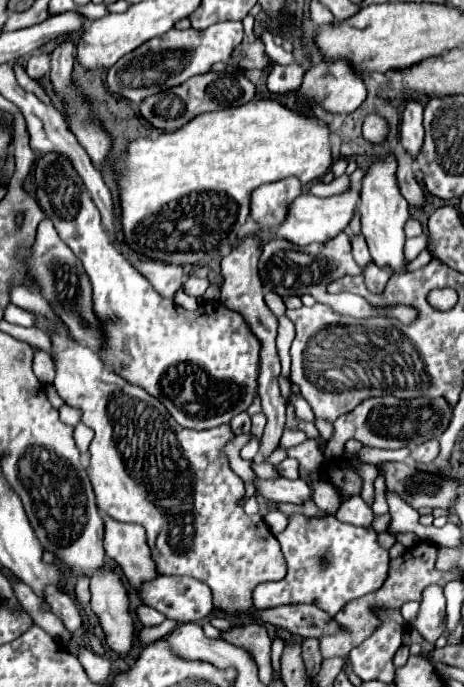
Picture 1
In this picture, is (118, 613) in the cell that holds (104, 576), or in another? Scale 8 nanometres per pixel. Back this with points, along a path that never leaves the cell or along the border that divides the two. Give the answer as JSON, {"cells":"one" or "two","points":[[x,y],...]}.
{"cells":"one","points":[[112,595]]}

